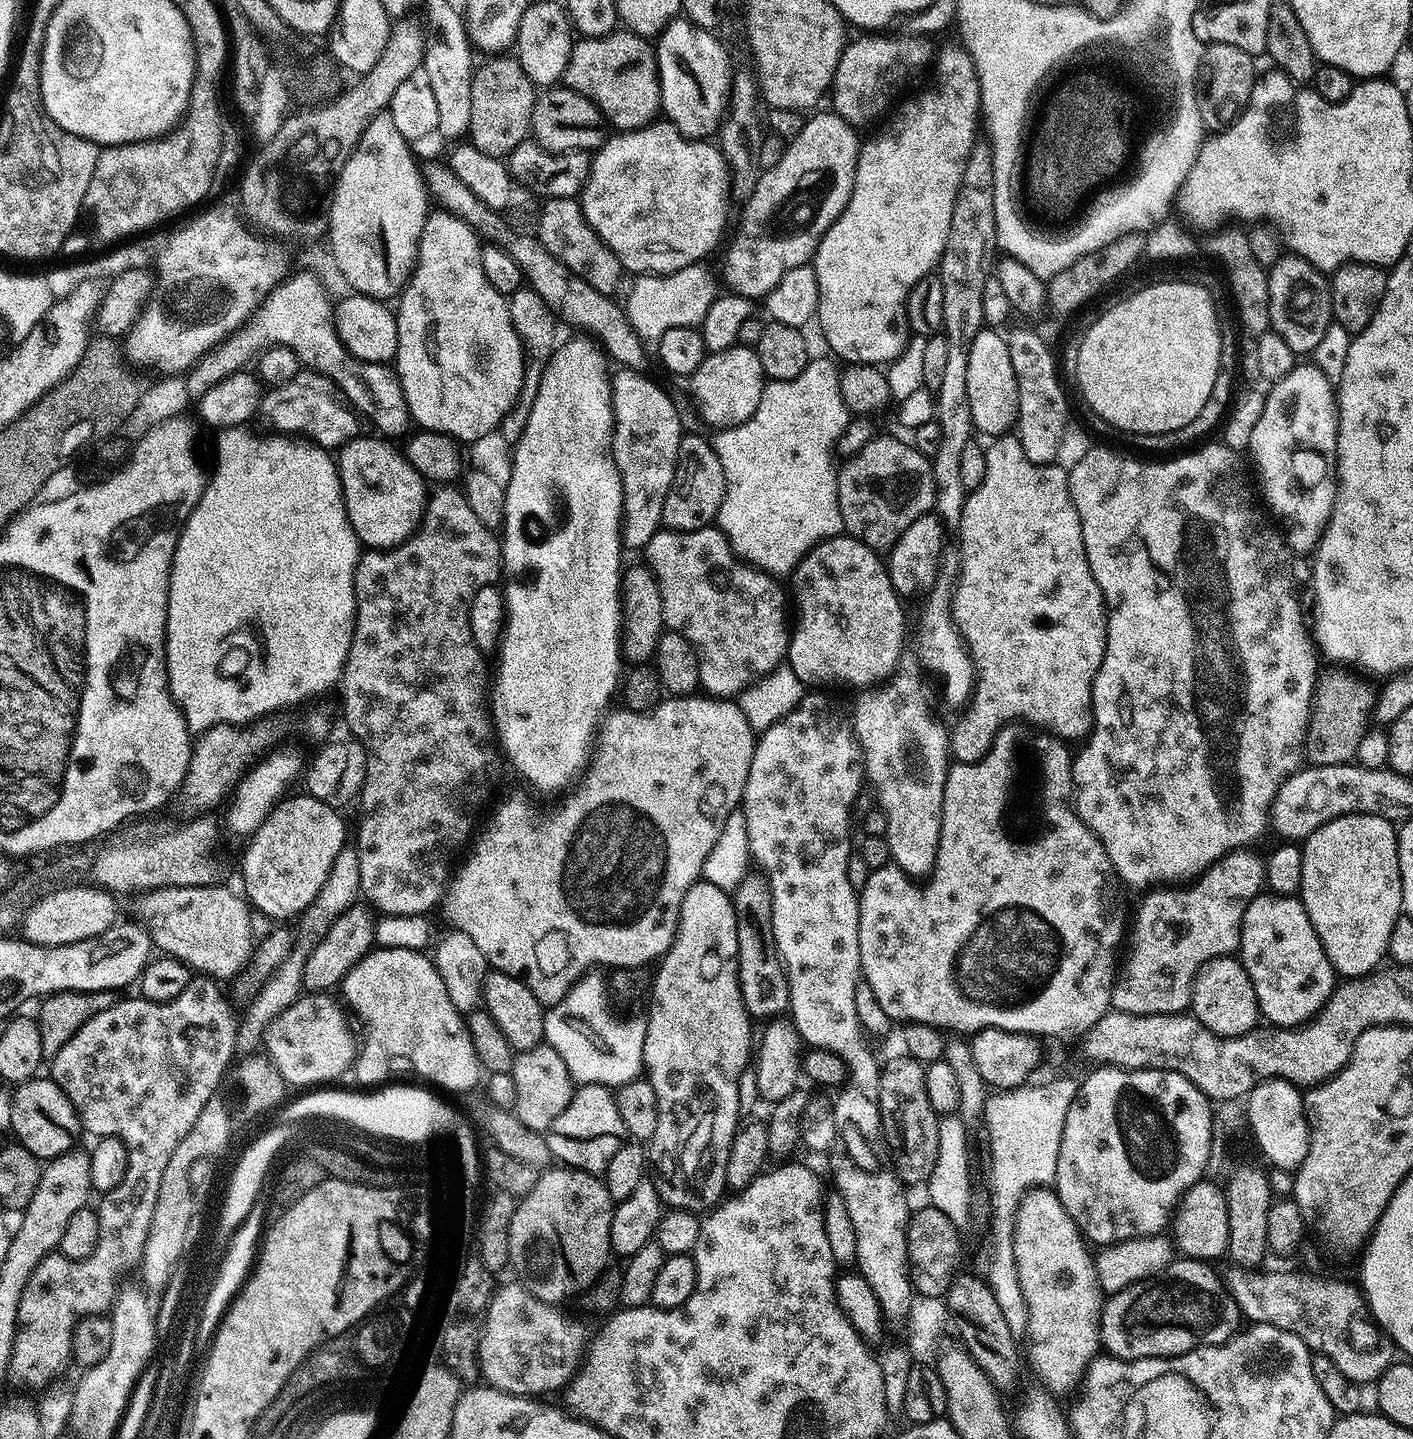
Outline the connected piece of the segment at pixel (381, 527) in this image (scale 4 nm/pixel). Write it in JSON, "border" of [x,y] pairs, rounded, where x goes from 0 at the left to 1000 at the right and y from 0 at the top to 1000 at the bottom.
{"border":[[[255,302],[240,312],[243,351],[248,366],[258,382],[280,381],[289,375],[297,366],[301,352],[301,334],[293,327],[288,316],[277,309],[280,308],[263,303]]]}

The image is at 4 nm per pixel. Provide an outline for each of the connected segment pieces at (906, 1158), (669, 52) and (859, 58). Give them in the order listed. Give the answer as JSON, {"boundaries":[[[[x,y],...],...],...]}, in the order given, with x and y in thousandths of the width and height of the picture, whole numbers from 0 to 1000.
{"boundaries":[[[[638,732],[632,737],[626,737],[623,743],[623,776],[626,783],[626,791],[628,793],[631,805],[633,811],[639,822],[653,823],[657,817],[661,813],[664,808],[664,785],[665,785],[666,776],[658,769],[658,763],[655,761],[655,740],[647,735]]],[[[479,13],[471,18],[464,31],[464,45],[467,49],[467,71],[469,80],[483,95],[488,96],[501,96],[503,92],[510,88],[514,81],[515,68],[518,63],[519,47],[515,42],[515,36],[506,28],[505,23],[495,19],[486,13]]],[[[613,24],[603,30],[599,30],[597,35],[596,40],[594,41],[593,49],[587,62],[588,74],[592,81],[604,88],[614,86],[620,83],[628,75],[628,72],[640,61],[641,54],[647,49],[659,44],[661,39],[661,33],[656,26],[649,24],[639,24],[640,25],[626,25],[628,24]]]]}

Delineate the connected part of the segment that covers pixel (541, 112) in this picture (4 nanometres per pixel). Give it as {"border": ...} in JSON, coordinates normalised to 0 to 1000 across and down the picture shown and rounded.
{"border":[[[398,60],[389,60],[380,66],[375,92],[379,99],[388,106],[416,106],[425,103],[432,94],[421,71]]]}

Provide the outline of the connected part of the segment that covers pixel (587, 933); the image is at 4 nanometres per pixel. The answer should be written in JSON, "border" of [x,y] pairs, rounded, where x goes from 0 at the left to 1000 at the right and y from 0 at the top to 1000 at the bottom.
{"border":[[[490,482],[468,486],[459,495],[439,494],[431,494],[427,498],[420,514],[420,525],[409,544],[401,551],[403,553],[397,559],[392,559],[391,562],[382,562],[371,553],[362,553],[352,560],[345,573],[343,575],[342,573],[333,584],[328,596],[328,601],[322,604],[314,622],[313,630],[314,630],[314,639],[318,642],[316,644],[335,652],[335,657],[341,660],[350,675],[361,677],[375,685],[378,694],[381,694],[381,696],[386,699],[393,698],[414,675],[425,671],[422,670],[431,670],[433,674],[451,674],[455,670],[461,671],[466,668],[478,651],[481,630],[483,624],[485,624],[485,618],[488,618],[496,611],[500,593],[502,593],[505,585],[508,585],[508,580],[511,580],[514,568],[517,568],[517,566],[524,561],[527,555],[527,547],[531,538],[531,530],[534,527],[536,512],[531,502],[528,502],[528,496],[525,496],[523,489],[515,485]]]}

